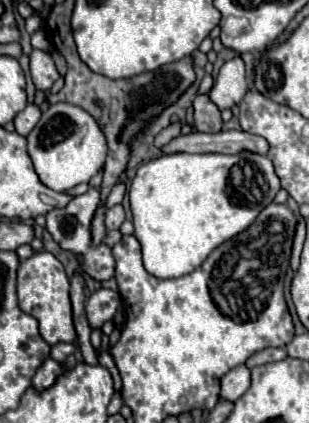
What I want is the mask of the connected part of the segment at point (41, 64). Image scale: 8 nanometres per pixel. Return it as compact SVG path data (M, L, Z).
M43 50L31 52L31 78L37 90L49 90L53 82L59 78L59 72L47 52Z

